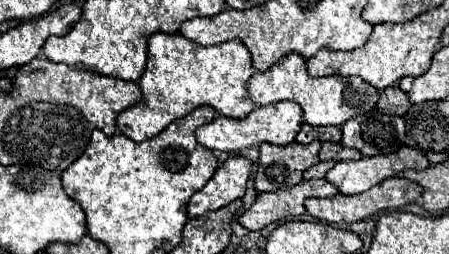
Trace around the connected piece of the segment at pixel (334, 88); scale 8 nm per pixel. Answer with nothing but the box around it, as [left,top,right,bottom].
[249,52,379,126]

